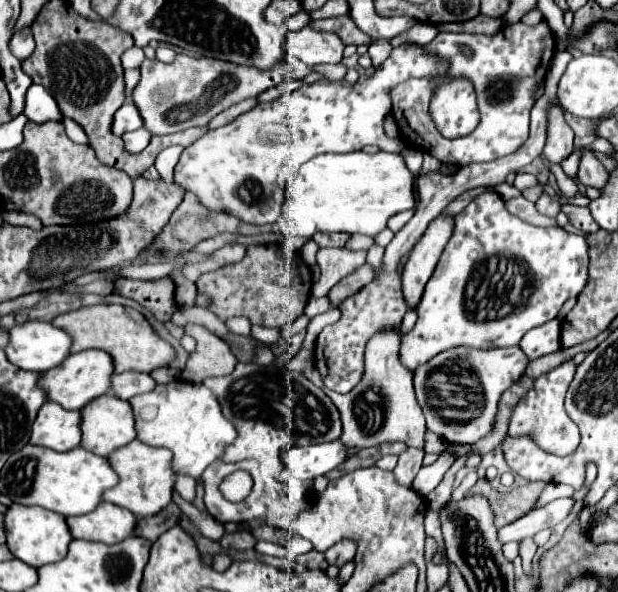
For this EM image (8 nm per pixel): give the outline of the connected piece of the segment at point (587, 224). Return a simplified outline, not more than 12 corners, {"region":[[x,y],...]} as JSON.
{"region":[[563,204],[575,228],[587,234],[599,230],[589,208]]}

